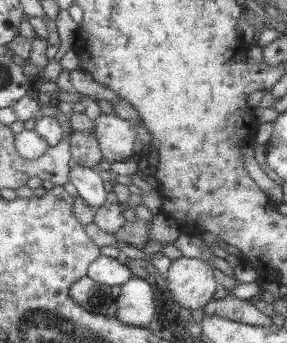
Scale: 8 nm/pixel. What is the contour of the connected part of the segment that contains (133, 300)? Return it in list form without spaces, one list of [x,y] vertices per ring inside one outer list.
[[[133,276],[124,286],[117,299],[117,317],[132,326],[147,327],[153,323],[157,307],[153,285],[142,277]]]

